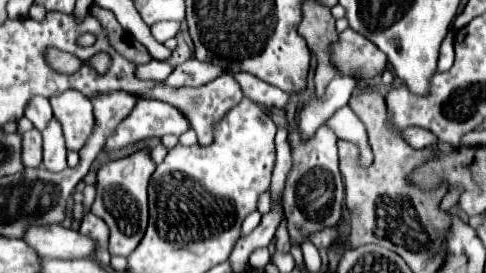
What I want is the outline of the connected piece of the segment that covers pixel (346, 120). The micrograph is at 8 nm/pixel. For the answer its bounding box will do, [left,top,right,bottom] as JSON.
[327,106,373,166]

